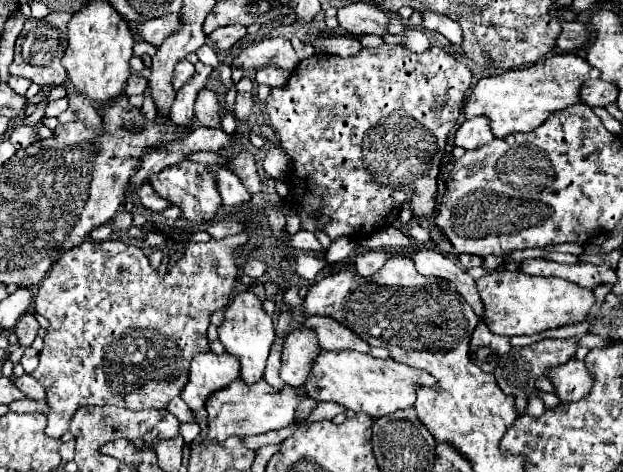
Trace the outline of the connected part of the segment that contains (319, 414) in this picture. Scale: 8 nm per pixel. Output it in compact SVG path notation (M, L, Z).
M319 401L315 403L315 409L311 411L311 415L305 419L309 423L315 423L315 421L327 421L327 419L333 419L337 413L345 413L345 409L341 405L335 405L335 403L327 403L327 401Z

